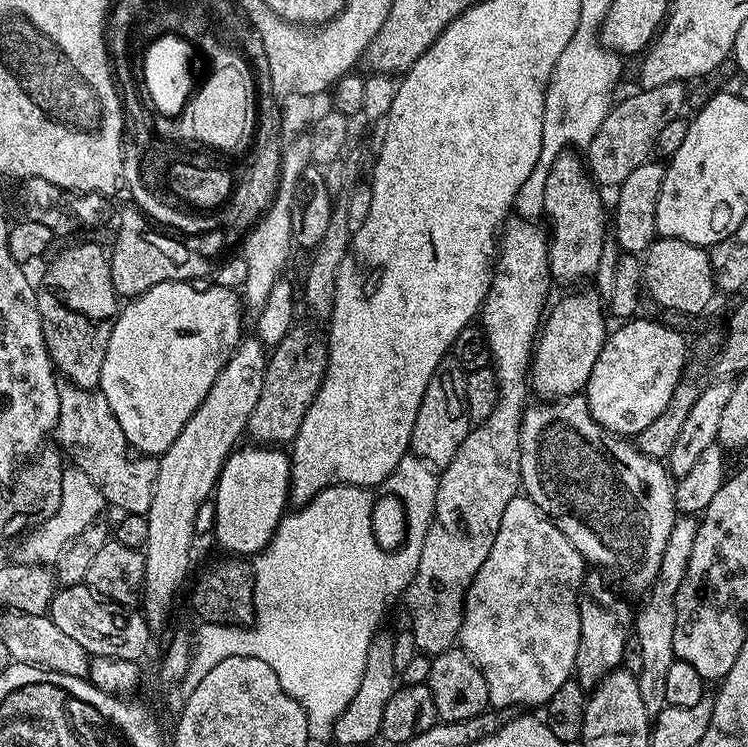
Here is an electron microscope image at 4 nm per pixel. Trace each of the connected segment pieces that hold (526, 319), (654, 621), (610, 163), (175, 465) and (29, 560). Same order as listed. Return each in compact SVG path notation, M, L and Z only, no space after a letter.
M512 218L505 223L498 237L492 285L486 294L484 306L480 309L478 317L479 327L484 329L492 351L491 367L498 378L500 391L498 406L494 406L494 414L490 414L490 418L479 421L469 431L462 446L458 446L458 454L454 454L454 458L439 473L436 481L436 505L432 511L432 524L424 536L416 576L410 585L410 597L412 596L412 605L408 608L409 614L412 615L410 630L414 634L417 649L429 657L437 656L438 653L453 647L459 641L466 594L478 570L482 570L482 562L486 562L490 554L490 546L494 546L494 538L498 538L498 526L502 526L502 514L506 506L522 488L520 427L524 409L530 403L529 380L534 345L542 328L542 317L545 315L546 305L549 303L548 287L553 287L554 284L552 271L548 265L550 236L543 227L540 229L537 224L523 218Z
M688 514L679 515L666 542L665 553L662 554L662 565L659 566L658 578L645 595L645 602L637 609L633 621L633 631L638 638L638 646L642 649L642 670L635 673L642 702L650 714L660 712L666 705L666 673L676 661L674 654L674 630L677 628L676 598L678 588L685 576L689 564L690 553L697 538L698 522Z
M679 80L666 86L654 86L647 90L636 90L633 96L617 103L606 114L606 122L598 126L598 134L587 141L586 163L589 173L597 185L612 184L618 186L630 174L630 170L638 170L638 166L649 163L651 152L656 148L656 139L666 126L666 122L674 122L683 112L685 85Z
M256 338L241 339L239 346L232 350L232 357L226 362L218 378L214 378L214 386L210 386L210 394L206 394L202 406L194 410L190 422L182 426L182 434L178 434L178 438L174 438L171 446L165 450L163 456L159 457L158 478L154 482L154 502L150 502L150 510L146 517L148 537L142 549L146 562L142 611L144 621L148 623L153 633L162 631L172 616L172 603L175 602L176 595L179 594L180 587L188 576L188 563L192 560L192 543L198 539L194 526L198 506L215 493L216 479L220 477L225 460L241 443L240 435L242 437L245 435L250 414L254 410L254 405L258 403L258 394L262 394L262 378L267 365L268 356L265 345Z
M65 467L62 478L62 502L54 518L50 518L38 528L31 529L19 541L19 544L21 543L19 559L25 564L55 565L71 541L82 534L92 523L101 519L100 511L105 511L105 508L106 505L98 486L94 486L94 482L90 482L90 478L86 478L86 474L82 474L80 468Z

